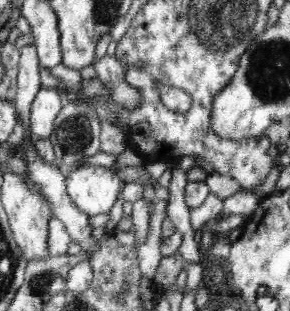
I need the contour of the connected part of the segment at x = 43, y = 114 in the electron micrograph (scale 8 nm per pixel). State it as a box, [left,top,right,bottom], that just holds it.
[28,86,64,140]

